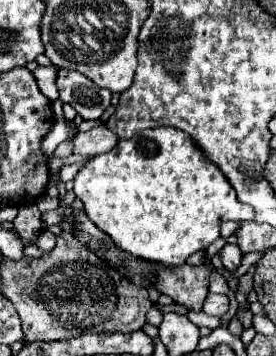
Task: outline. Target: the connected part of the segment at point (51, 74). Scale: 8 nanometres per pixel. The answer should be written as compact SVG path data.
M51 65L51 67L37 67L33 71L35 79L37 79L37 85L41 89L41 93L51 99L51 101L57 101L59 99L59 91L55 87L55 79L57 79L57 69Z

